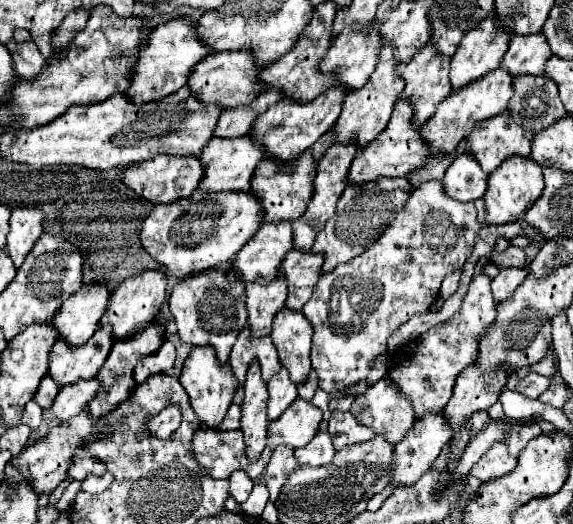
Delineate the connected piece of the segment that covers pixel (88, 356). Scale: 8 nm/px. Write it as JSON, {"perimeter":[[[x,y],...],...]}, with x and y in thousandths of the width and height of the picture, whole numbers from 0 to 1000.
{"perimeter":[[[176,620],[162,643],[134,662],[120,662],[113,647],[99,647],[86,674],[86,716],[106,735],[131,731],[145,719],[166,719],[197,662],[197,632]]]}

